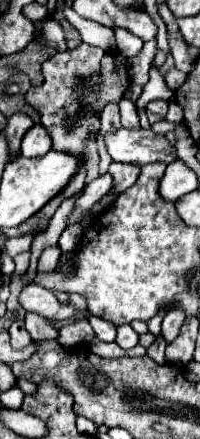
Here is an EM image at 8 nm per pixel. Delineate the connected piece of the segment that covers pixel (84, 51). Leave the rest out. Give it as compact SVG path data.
M81 43L73 51L65 51L65 53L53 55L49 61L43 63L45 83L41 87L31 87L29 93L25 95L27 103L39 109L41 123L45 125L45 129L49 131L49 135L53 139L53 149L67 151L67 153L83 153L85 141L97 137L99 121L97 121L95 113L91 111L91 113L77 115L79 89L75 85L79 81L83 81L85 77L95 77L99 73L99 67L101 67L99 63L101 63L103 55L105 55L103 49L87 45L87 43Z

